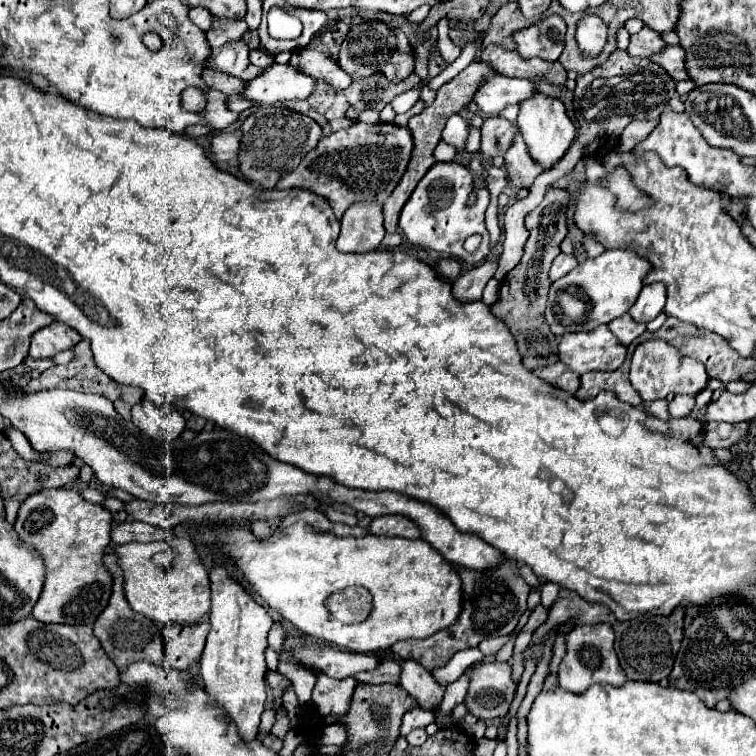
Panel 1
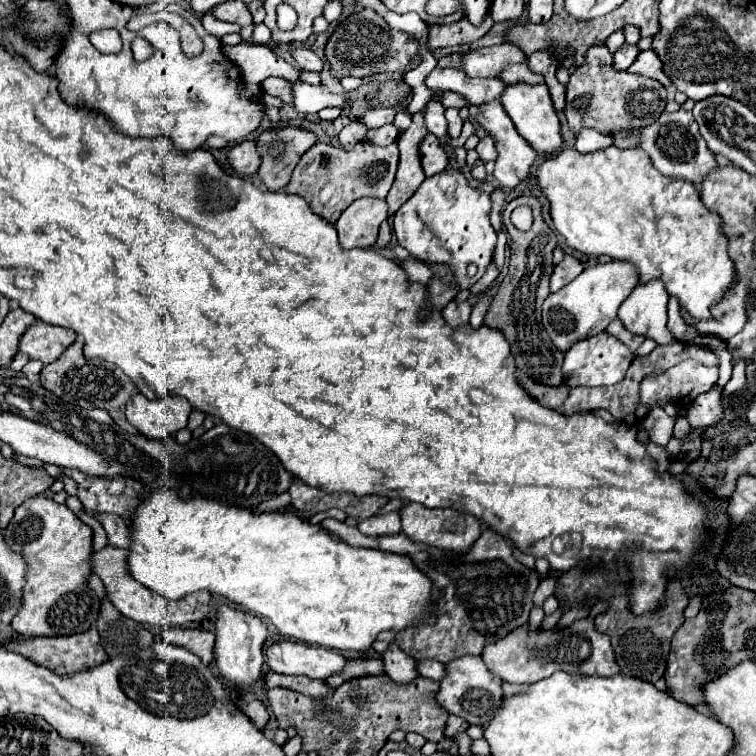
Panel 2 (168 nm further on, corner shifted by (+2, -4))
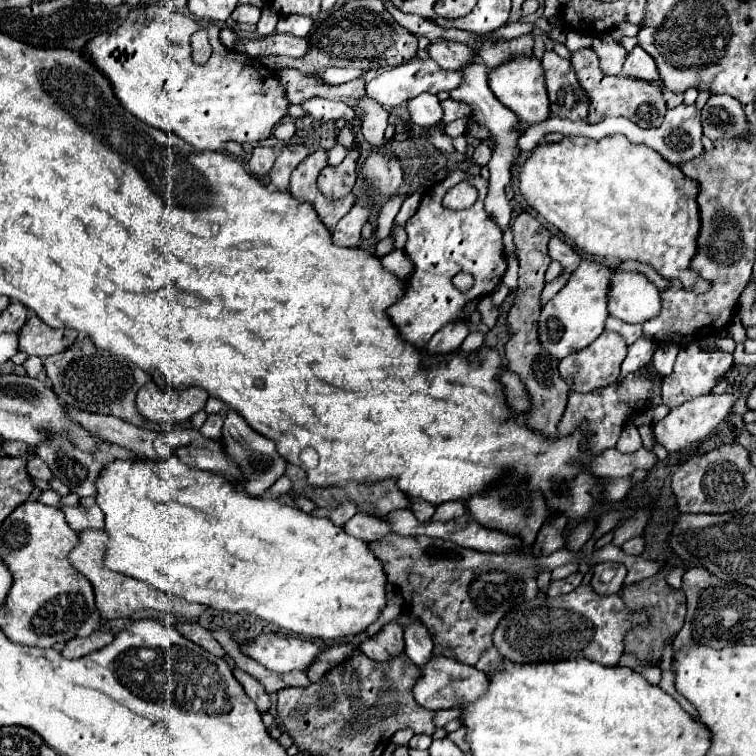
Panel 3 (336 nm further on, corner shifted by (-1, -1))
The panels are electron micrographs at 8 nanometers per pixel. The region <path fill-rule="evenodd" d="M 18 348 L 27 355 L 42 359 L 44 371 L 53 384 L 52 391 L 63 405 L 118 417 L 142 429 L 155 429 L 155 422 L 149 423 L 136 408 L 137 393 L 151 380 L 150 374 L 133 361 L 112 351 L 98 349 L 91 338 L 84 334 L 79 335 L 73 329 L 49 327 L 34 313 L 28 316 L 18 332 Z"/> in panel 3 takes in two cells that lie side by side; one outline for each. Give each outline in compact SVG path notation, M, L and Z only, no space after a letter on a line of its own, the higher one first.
M31 313L18 332L18 348L43 360L71 347L78 336L73 329L49 327L37 314Z
M80 334L75 344L61 353L42 360L44 371L52 382L52 391L62 404L90 413L118 417L130 425L142 429L155 429L155 422L149 423L136 408L139 389L149 382L150 374L135 365L133 361L98 349L88 336Z

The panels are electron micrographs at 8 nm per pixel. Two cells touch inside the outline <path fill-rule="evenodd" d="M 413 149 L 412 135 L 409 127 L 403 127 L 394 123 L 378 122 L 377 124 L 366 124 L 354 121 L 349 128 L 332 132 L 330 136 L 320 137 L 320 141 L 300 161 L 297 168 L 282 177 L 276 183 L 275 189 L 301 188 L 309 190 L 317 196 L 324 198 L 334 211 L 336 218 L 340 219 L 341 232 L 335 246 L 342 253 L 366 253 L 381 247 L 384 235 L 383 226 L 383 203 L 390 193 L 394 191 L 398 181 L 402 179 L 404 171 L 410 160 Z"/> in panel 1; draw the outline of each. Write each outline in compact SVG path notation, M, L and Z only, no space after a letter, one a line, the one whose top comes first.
M354 121L349 128L320 137L320 141L300 161L297 168L282 177L275 189L301 188L324 198L336 218L351 204L360 202L384 203L402 179L413 149L409 127L394 123L366 124Z
M383 203L351 204L342 215L341 232L335 246L342 253L366 253L381 247L384 235Z

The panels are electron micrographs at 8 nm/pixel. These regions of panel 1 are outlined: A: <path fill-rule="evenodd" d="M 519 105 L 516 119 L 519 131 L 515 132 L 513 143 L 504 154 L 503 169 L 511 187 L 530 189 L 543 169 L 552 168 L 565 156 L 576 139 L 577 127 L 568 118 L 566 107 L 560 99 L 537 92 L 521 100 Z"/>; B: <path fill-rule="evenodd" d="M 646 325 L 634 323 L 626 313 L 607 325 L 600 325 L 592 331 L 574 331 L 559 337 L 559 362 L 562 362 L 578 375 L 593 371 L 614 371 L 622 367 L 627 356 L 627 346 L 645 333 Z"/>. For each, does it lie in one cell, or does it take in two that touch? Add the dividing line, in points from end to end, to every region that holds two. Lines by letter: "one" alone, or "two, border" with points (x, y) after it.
A: two, border (519, 130), (529, 155), (542, 169)
B: two, border (607, 325), (609, 330), (626, 347)

